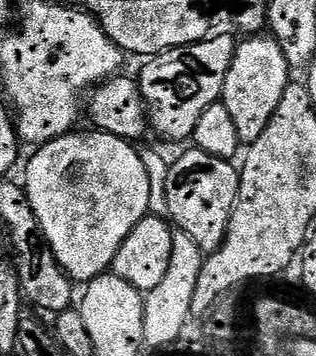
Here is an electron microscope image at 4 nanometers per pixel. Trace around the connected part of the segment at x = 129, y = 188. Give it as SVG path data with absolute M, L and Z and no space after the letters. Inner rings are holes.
M75 130L69 136L41 145L27 162L24 179L26 197L44 230L48 246L56 254L56 262L60 262L75 282L89 282L103 275L113 265L116 250L120 250L124 238L132 234L136 222L143 220L150 210L148 170L144 170L141 151L119 136L101 130L89 131Z

